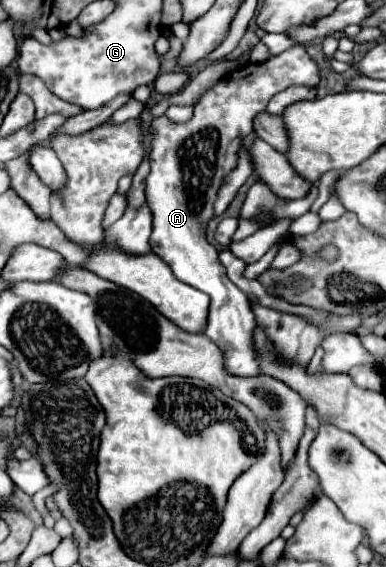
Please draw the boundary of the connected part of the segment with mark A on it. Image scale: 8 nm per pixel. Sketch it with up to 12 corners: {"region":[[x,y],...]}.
{"region":[[303,46],[153,120],[151,250],[209,294],[227,372],[259,374],[249,298],[205,238],[229,144],[273,94],[319,84]]}

